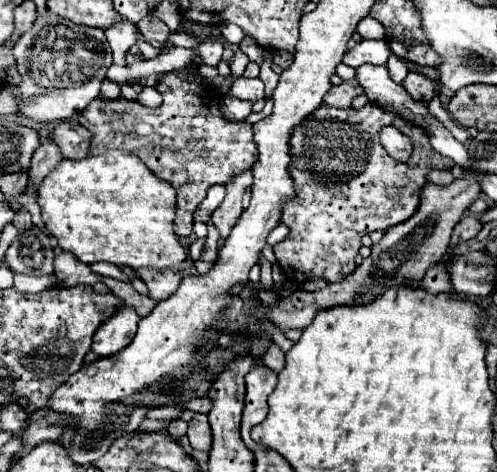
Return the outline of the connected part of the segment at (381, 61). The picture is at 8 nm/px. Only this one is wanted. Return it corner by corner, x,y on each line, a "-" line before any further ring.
386,39
363,40
351,51
347,51
347,55
343,57
343,63
349,67
357,67
363,63
385,65
390,55
391,50

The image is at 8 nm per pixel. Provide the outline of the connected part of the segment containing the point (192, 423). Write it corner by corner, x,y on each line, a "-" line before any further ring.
193,413
193,417
189,419
187,437
193,449
199,449
199,451
211,449
211,427
205,413

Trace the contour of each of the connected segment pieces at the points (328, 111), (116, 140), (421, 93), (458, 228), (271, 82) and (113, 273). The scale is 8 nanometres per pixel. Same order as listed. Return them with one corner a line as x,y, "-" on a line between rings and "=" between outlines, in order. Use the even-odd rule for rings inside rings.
373,103
363,109
337,109
321,105
293,131
291,173
297,185
297,201
285,205
281,223
289,227
285,241
275,245
275,257
289,281
305,283
325,279
339,283
353,273
355,257
363,233
389,229
409,219
419,205
419,191
431,169
451,169
455,163
443,159
431,145
421,127
385,111
-
395,125
411,137
415,149
407,163
391,159
379,143
379,127
=
183,69
181,71
169,71
163,75
163,79
155,85
155,89
163,95
163,103
159,107
143,107
137,101
127,101
127,99
113,99
107,103
91,101
81,113
79,113
79,123
85,125
93,139
91,139
91,153
101,155
107,149
123,149
133,155
137,155
147,167
157,173
159,179
165,179
167,183
173,185
177,191
177,209
175,209
175,221
173,229
179,237
187,237
193,233
193,211
197,205
205,199
207,189
217,183
227,183
233,175
241,173
241,169
247,169
257,161
257,145
253,141
253,129
249,123
229,123
223,119
221,113
221,99
223,95
197,81
197,75
185,77
=
407,73
405,81
403,81
403,87
409,91
411,97
417,97
417,99
425,99
425,101
431,101
433,99
433,93
435,93
435,85
429,77
421,75
421,73
=
465,215
453,229
453,235
451,235
451,243
453,245
459,245
463,241
469,241
473,239
479,231
481,231
481,221
475,217
475,215
=
265,55
263,63
259,65
259,67
261,67
259,77
265,81
265,93
267,93
267,97
271,97
271,93
273,93
277,81
279,81
279,75
271,69
271,63
273,63
273,61
271,61
271,55
=
98,262
90,265
90,267
95,273
100,274
101,276
112,277
126,283
130,282
127,275
125,275
118,266
112,263

